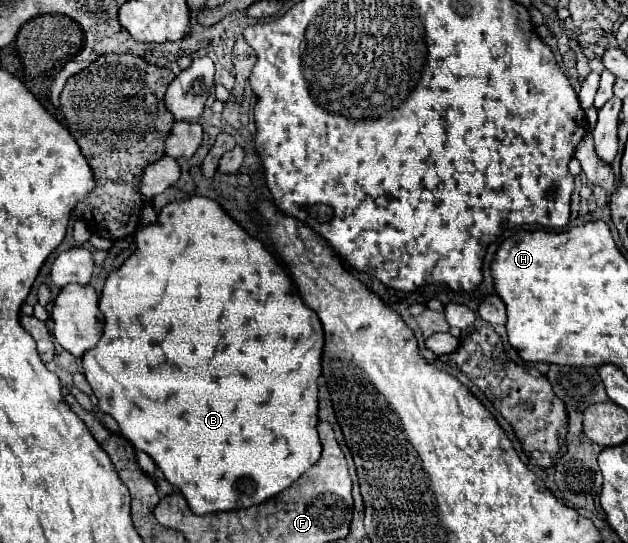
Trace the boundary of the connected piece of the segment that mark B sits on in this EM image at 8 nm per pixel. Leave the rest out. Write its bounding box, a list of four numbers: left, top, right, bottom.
[82,197,324,515]

